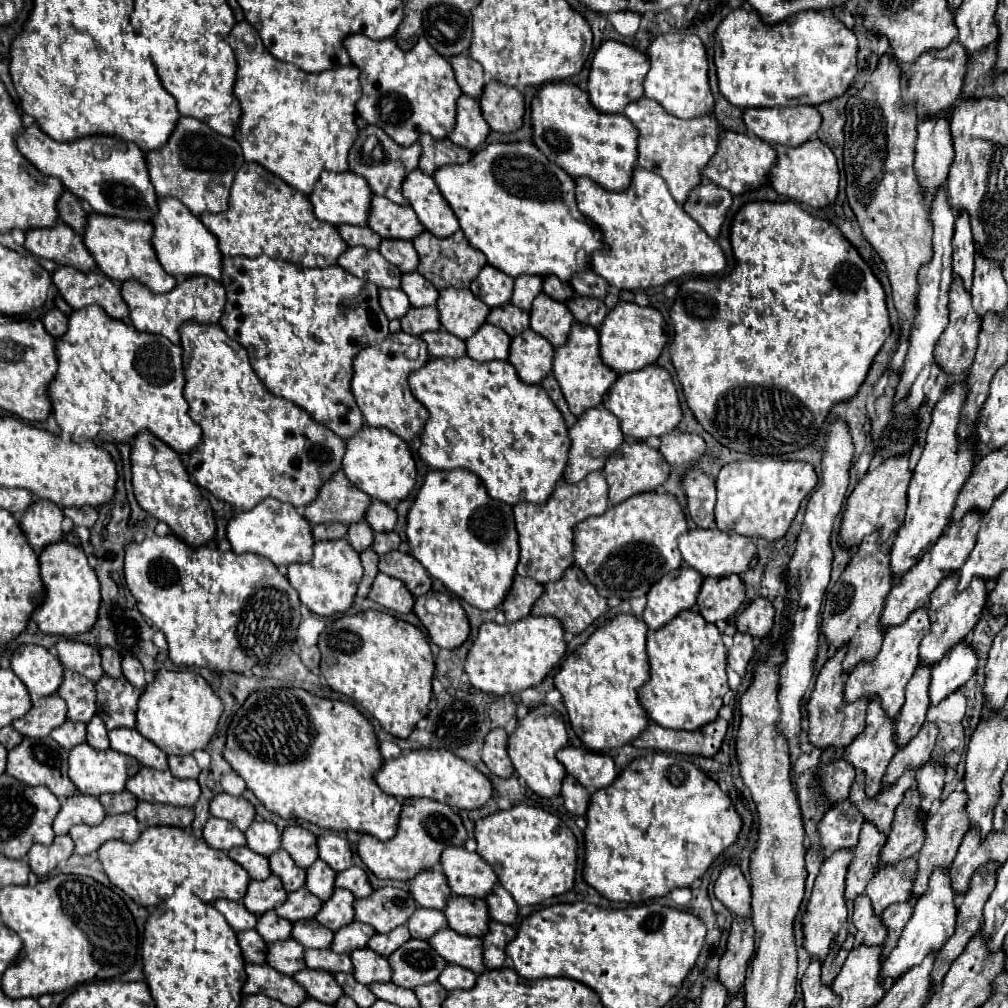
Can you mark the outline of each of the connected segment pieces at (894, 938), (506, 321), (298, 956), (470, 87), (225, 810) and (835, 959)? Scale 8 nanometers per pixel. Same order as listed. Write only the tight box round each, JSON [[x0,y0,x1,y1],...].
[[882,902,912,958],[486,304,530,338],[268,940,306,976],[450,54,484,100],[210,794,256,832],[822,934,854,984]]

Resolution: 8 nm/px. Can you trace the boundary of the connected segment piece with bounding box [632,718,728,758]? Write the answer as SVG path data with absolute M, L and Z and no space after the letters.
M716 718L714 722L702 726L696 732L686 730L668 730L658 724L650 724L646 732L642 732L640 738L636 738L632 744L636 748L646 750L660 750L660 752L680 752L680 754L696 754L704 758L712 758L728 732L728 722L724 718Z

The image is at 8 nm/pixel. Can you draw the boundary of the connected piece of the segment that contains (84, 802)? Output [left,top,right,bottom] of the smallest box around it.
[54,794,106,834]

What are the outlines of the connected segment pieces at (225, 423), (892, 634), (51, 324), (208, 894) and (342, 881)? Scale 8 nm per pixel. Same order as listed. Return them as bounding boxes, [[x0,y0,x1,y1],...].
[[180,322,346,512],[846,606,930,718],[42,310,68,338],[98,828,250,908],[336,866,374,898]]

